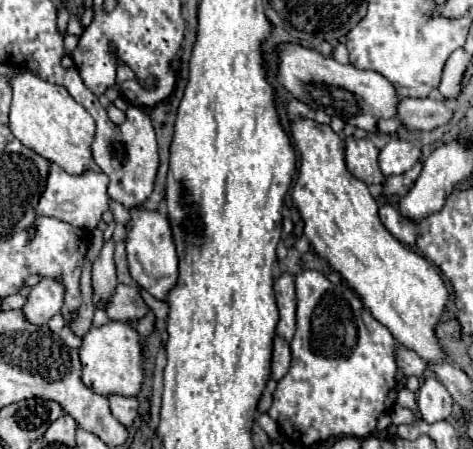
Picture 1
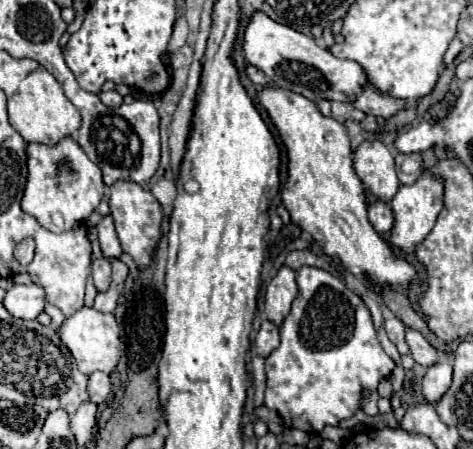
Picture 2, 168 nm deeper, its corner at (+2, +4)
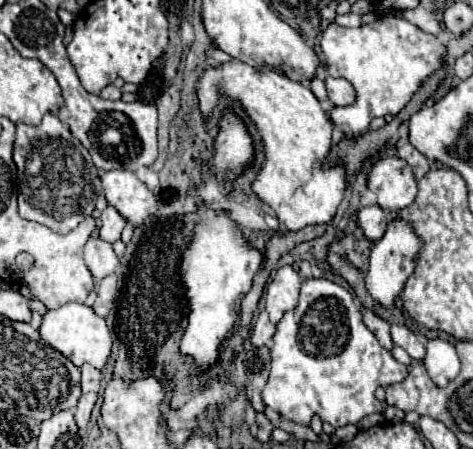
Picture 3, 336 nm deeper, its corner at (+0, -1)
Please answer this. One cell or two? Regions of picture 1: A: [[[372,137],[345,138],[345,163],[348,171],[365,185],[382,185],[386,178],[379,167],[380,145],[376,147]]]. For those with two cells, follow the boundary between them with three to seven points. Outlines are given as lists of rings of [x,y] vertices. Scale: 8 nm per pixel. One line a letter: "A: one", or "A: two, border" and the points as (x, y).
A: one

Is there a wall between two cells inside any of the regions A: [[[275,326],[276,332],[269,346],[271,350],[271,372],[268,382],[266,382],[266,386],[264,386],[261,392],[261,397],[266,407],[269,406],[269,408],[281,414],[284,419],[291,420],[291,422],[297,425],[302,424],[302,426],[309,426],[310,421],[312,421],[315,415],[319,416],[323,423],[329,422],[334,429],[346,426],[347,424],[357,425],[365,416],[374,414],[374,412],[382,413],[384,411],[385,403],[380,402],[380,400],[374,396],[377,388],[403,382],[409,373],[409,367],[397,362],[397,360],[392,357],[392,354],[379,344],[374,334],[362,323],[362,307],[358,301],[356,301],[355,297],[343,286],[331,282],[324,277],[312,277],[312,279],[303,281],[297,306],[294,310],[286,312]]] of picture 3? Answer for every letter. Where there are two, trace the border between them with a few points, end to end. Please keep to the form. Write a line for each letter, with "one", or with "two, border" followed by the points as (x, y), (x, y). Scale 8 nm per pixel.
A: one

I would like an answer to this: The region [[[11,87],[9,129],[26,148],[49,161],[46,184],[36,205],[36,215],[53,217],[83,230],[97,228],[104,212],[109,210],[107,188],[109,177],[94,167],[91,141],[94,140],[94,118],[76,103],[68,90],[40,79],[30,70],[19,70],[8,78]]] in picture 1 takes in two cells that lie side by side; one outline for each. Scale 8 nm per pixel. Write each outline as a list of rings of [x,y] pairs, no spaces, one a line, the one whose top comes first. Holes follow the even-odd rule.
[[[30,70],[16,71],[8,79],[12,96],[9,114],[12,135],[26,148],[58,164],[67,173],[80,174],[94,167],[90,148],[95,135],[94,118],[81,104],[74,101],[68,90],[40,79]]]
[[[49,162],[46,184],[35,209],[36,215],[53,217],[73,227],[91,231],[97,228],[103,213],[109,210],[111,199],[107,193],[108,185],[109,177],[97,167],[83,170],[80,174],[71,174],[58,164]]]

